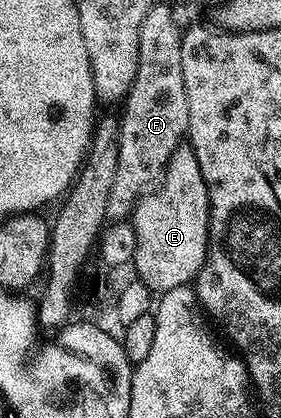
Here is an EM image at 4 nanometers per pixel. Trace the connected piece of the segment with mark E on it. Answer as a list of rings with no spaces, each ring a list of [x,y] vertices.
[[[181,145],[172,155],[162,182],[136,204],[136,210],[130,216],[132,228],[138,237],[134,260],[135,278],[147,285],[149,291],[163,293],[187,287],[203,269],[204,262],[208,259],[208,208],[208,190],[202,169],[198,169],[198,157],[194,157],[191,146]]]

